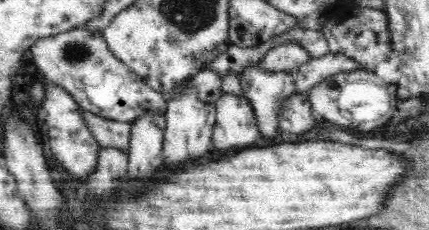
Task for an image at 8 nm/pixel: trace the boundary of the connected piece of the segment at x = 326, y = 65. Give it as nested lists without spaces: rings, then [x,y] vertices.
[[[326,52],[320,58],[310,58],[306,64],[302,64],[294,73],[296,90],[300,94],[308,94],[310,88],[324,82],[326,78],[332,78],[340,72],[352,72],[359,68],[359,62],[348,58],[345,54]]]

